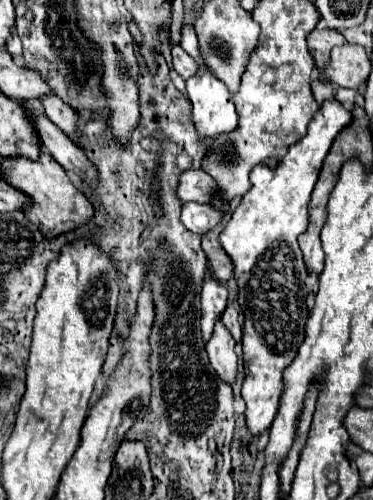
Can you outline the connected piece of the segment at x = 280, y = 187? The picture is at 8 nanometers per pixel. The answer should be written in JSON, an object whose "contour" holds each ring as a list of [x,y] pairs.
{"contour":[[[336,100],[324,102],[316,112],[302,140],[288,148],[276,170],[256,166],[250,172],[252,188],[242,196],[238,208],[230,216],[220,234],[220,244],[234,264],[238,284],[238,304],[244,312],[242,348],[244,348],[244,384],[242,398],[246,402],[246,424],[252,434],[270,428],[282,392],[282,368],[294,360],[298,344],[302,344],[308,306],[308,288],[304,284],[308,270],[296,238],[308,226],[308,200],[314,190],[322,162],[336,134],[352,120],[352,114]]]}

